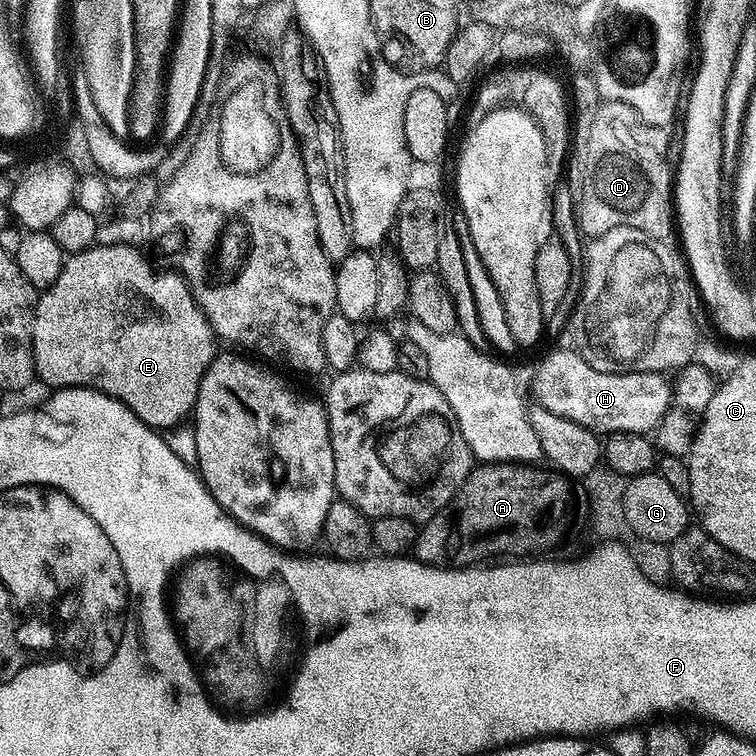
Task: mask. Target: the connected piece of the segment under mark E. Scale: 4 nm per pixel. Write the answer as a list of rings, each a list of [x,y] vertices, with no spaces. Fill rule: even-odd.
[[[96,244],[81,252],[71,253],[65,259],[62,266],[62,274],[58,274],[58,282],[51,284],[49,288],[39,293],[34,310],[34,322],[32,323],[32,357],[36,363],[36,376],[44,384],[49,384],[49,389],[59,390],[62,388],[92,388],[96,392],[104,392],[110,398],[121,400],[123,404],[128,400],[170,400],[168,404],[158,404],[158,430],[175,428],[181,423],[184,415],[191,413],[196,407],[199,383],[203,375],[210,367],[212,359],[217,355],[217,337],[214,335],[208,320],[201,314],[192,298],[192,292],[184,277],[174,270],[155,272],[144,261],[141,249],[136,246],[124,244]]]

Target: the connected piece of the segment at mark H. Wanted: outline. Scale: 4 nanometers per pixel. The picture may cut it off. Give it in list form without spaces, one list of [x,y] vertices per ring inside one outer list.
[[[571,347],[552,352],[532,376],[532,396],[539,407],[550,410],[597,434],[609,432],[655,433],[671,407],[672,390],[667,375],[658,372],[603,372],[594,370]]]

